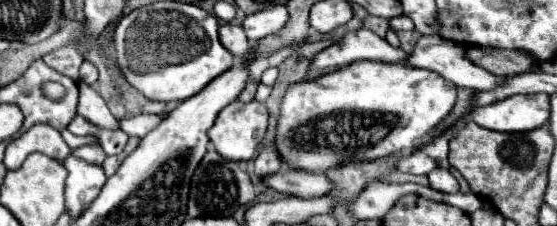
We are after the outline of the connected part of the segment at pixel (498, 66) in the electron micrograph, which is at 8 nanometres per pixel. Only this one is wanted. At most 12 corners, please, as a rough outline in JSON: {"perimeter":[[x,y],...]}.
{"perimeter":[[468,46],[466,58],[494,76],[536,68],[520,50]]}

